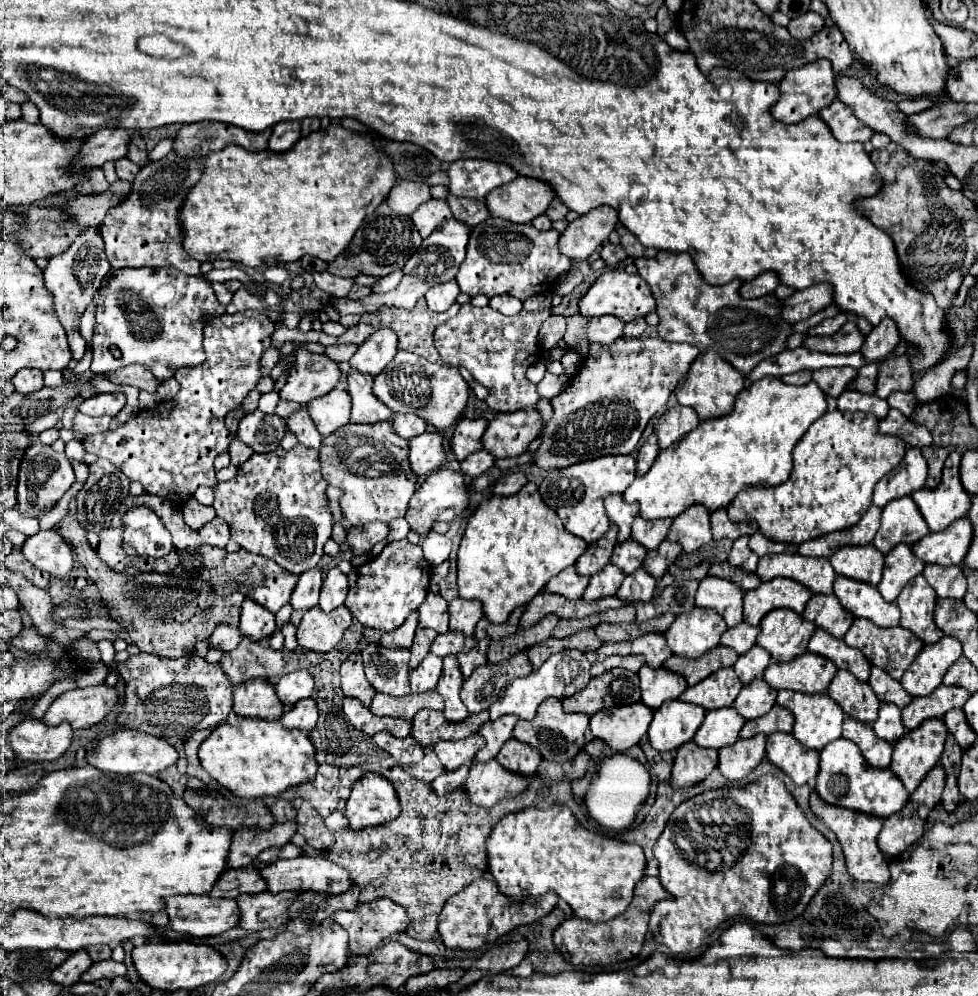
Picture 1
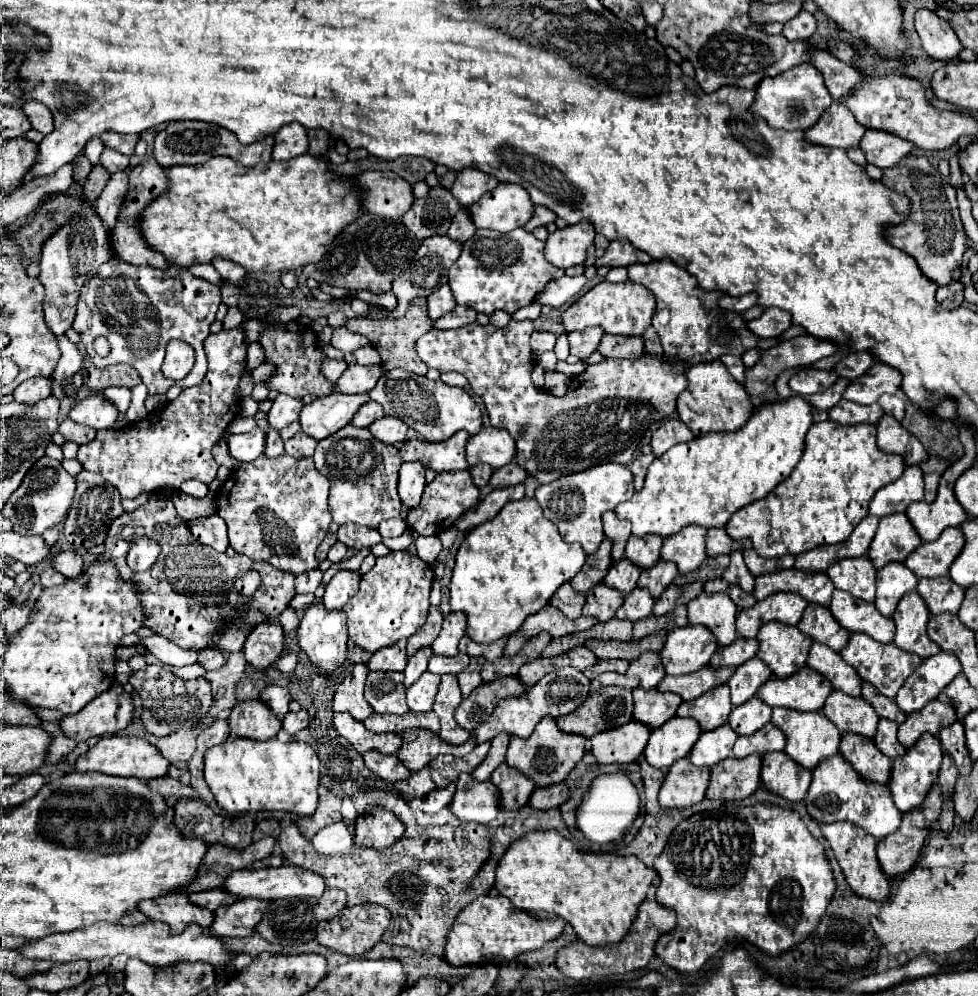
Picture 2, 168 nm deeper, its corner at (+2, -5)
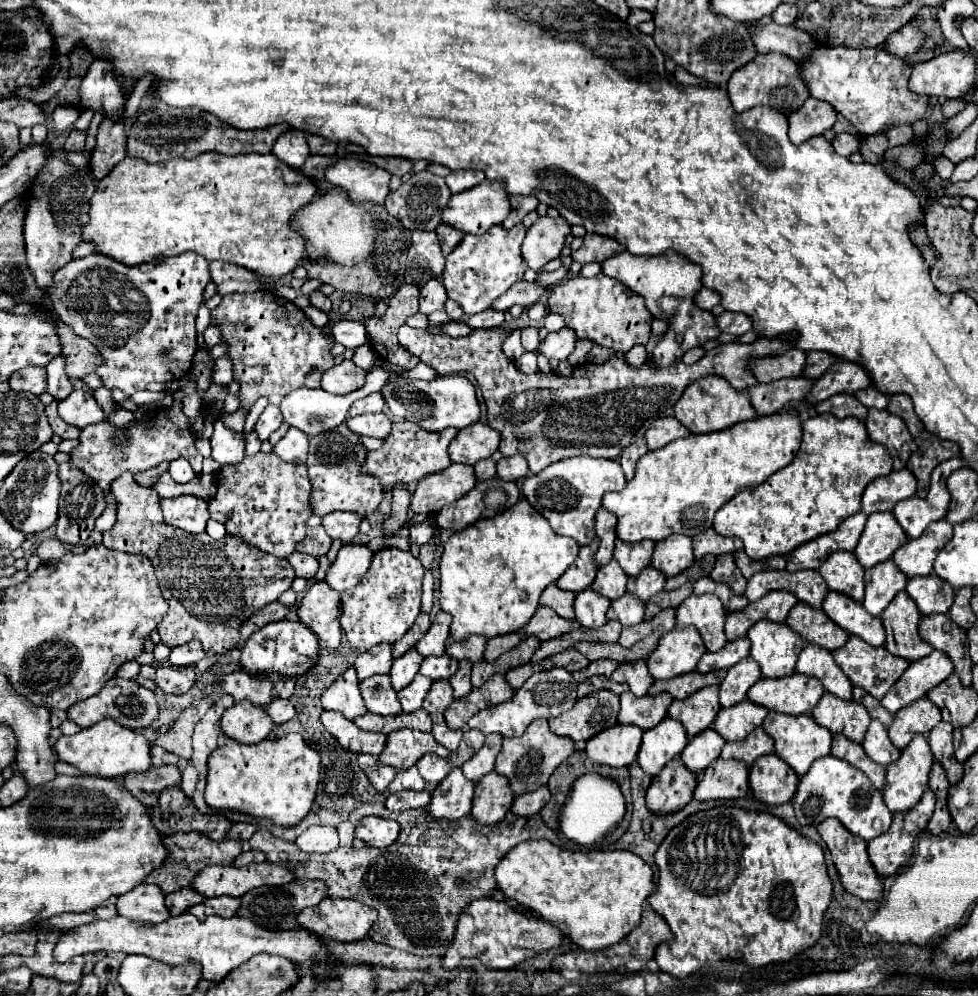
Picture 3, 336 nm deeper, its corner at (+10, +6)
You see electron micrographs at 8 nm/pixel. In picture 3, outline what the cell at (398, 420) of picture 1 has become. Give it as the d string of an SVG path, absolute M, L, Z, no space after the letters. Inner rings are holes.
M369 413L369 415L359 415L359 417L349 417L347 427L357 435L383 439L391 431L391 421L383 413Z

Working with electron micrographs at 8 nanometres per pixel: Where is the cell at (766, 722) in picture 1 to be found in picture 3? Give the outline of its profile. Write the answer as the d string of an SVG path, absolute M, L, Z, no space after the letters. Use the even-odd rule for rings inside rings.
M763 727L753 729L743 741L737 743L725 743L721 757L723 759L739 759L745 761L747 767L751 767L759 757L773 753L773 745L771 739L767 737L767 733L763 733Z

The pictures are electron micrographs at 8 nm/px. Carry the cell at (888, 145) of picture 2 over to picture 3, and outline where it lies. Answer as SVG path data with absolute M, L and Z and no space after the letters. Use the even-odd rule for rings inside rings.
M837 133L835 139L831 141L833 149L837 155L843 157L851 157L853 153L859 153L859 145L861 145L861 137L853 135L853 133Z

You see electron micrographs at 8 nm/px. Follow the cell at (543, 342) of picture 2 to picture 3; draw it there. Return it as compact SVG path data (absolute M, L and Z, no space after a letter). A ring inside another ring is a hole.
M535 327L521 329L521 343L523 343L523 349L525 349L525 351L535 351L535 349L539 347L537 329L535 329Z

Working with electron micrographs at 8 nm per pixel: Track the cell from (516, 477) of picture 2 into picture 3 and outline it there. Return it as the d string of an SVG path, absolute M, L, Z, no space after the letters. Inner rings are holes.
M513 455L513 457L503 457L497 463L497 477L501 477L503 481L519 481L523 477L527 477L529 467L523 455Z

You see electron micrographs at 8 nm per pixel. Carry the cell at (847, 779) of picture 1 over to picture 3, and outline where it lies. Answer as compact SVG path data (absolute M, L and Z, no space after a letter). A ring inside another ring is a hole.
M831 755L811 765L807 777L799 781L797 793L791 803L795 807L795 817L799 825L817 827L821 821L835 817L847 831L865 841L879 837L891 825L891 811L887 809L883 795L871 785L871 781L867 781L867 777L863 777L863 773L859 773L859 769L851 769L851 765Z

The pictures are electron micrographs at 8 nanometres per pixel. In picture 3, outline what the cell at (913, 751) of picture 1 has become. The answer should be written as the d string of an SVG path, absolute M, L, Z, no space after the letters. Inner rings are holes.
M923 735L913 737L913 741L901 751L899 761L887 767L883 799L891 813L907 811L919 803L921 795L927 791L931 765L933 757L927 739Z

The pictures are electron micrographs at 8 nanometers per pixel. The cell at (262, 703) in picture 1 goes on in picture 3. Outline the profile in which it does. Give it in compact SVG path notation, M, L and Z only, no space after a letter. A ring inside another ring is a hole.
M245 701L227 709L221 717L221 731L239 743L259 743L273 729L271 717L263 707L247 705Z

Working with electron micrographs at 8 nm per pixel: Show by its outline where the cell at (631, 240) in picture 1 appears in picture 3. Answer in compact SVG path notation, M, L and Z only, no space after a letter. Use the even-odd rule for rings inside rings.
M585 233L583 237L583 245L581 249L571 253L571 259L585 265L585 263L593 263L593 261L605 261L607 257L613 257L615 253L625 251L623 245L619 245L615 239L611 237L599 237L597 233Z

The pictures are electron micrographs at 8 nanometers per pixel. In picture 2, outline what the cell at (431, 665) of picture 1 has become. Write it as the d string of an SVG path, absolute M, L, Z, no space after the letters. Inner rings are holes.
M423 672L423 676L407 688L407 704L413 712L427 712L433 708L433 700L437 694L441 676L435 676L433 672Z

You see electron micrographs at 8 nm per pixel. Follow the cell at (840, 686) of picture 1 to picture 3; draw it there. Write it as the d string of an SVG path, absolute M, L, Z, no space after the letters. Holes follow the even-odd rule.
M825 693L821 697L811 717L817 725L829 729L831 733L841 733L855 743L863 741L865 731L871 723L871 717L863 705L855 701L839 701L839 697L831 697L831 693Z

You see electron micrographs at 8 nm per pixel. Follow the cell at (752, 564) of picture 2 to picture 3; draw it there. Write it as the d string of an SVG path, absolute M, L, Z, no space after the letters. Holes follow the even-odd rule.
M743 551L733 553L733 557L735 557L735 565L739 567L739 571L743 573L745 579L751 579L755 573L759 573L759 571L765 569L765 563L763 561L751 561Z

